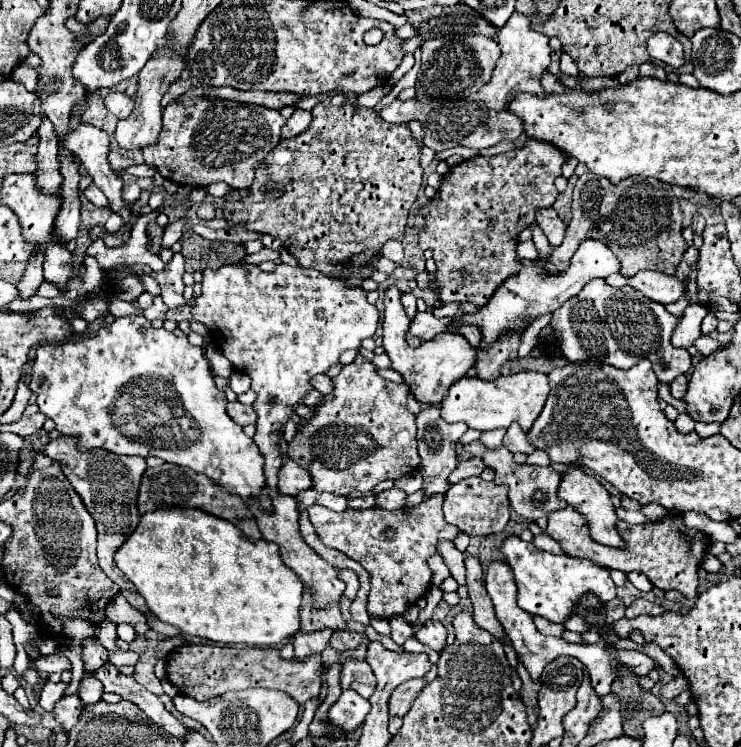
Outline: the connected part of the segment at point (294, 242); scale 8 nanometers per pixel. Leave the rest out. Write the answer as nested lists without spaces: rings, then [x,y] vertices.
[[[342,94],[314,106],[312,118],[308,130],[296,138],[282,140],[276,150],[264,158],[248,190],[226,194],[224,218],[230,224],[246,224],[250,230],[280,238],[284,248],[302,268],[316,268],[322,274],[348,278],[352,286],[360,286],[360,282],[375,270],[370,263],[374,257],[367,258],[362,270],[352,274],[342,272],[342,264],[366,248],[380,254],[382,244],[390,238],[404,240],[408,212],[422,186],[420,148],[412,138],[408,124],[388,124],[370,108],[350,104]]]

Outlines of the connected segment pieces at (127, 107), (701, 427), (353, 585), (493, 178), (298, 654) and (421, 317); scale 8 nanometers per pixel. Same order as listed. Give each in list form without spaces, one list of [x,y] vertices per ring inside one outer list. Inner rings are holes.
[[[112,92],[104,98],[104,104],[108,108],[108,112],[112,112],[118,120],[124,120],[130,116],[132,112],[132,106],[134,106],[134,100],[122,92]]]
[[[696,422],[695,431],[701,438],[707,438],[708,436],[719,433],[720,427],[720,423]]]
[[[340,570],[340,578],[346,582],[346,590],[344,590],[344,596],[346,598],[350,598],[350,600],[354,600],[354,596],[356,596],[356,592],[358,592],[358,576],[356,576],[356,572],[352,572],[352,570]]]
[[[532,138],[520,150],[498,156],[476,156],[444,174],[440,198],[432,198],[424,208],[426,224],[418,234],[422,250],[432,246],[437,267],[432,290],[442,302],[456,300],[484,306],[498,284],[520,270],[516,234],[534,222],[538,208],[554,204],[558,196],[554,180],[560,176],[564,162],[564,152]],[[490,222],[494,222],[494,230],[488,230]],[[458,270],[464,270],[464,276]]]
[[[328,628],[318,630],[318,632],[312,632],[312,634],[304,634],[302,630],[296,632],[294,638],[292,638],[294,658],[296,660],[304,660],[306,656],[310,656],[314,652],[322,652],[328,646],[330,636],[332,636],[332,630],[328,630]]]
[[[416,312],[410,334],[418,336],[420,340],[432,340],[438,332],[446,332],[450,318],[436,318],[432,312]]]

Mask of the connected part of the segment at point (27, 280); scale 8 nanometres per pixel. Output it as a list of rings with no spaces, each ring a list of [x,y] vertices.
[[[38,250],[34,254],[34,258],[28,260],[28,268],[26,268],[26,272],[24,272],[24,276],[16,288],[18,288],[22,298],[28,298],[36,292],[40,282],[44,282],[44,276],[42,276],[42,252]]]

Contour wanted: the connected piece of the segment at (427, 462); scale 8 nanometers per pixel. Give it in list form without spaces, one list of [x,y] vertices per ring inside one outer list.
[[[422,406],[422,410],[416,414],[416,426],[418,426],[418,452],[422,458],[420,472],[424,474],[424,490],[426,498],[432,494],[446,494],[448,490],[448,474],[456,466],[456,452],[454,444],[460,440],[460,436],[468,430],[464,424],[448,424],[440,418],[440,406]]]

